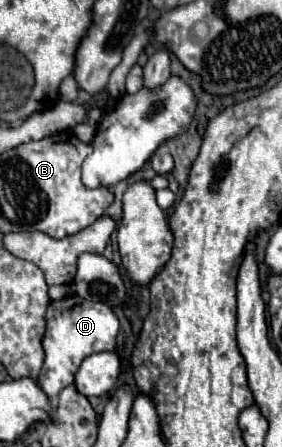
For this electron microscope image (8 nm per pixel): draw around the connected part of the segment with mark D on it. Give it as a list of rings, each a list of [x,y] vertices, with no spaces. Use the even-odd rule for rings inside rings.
[[[73,296],[51,302],[47,308],[47,332],[43,338],[45,364],[37,378],[37,382],[41,384],[45,394],[49,398],[53,398],[65,386],[73,384],[75,372],[87,356],[91,356],[95,352],[115,350],[117,332],[119,332],[119,320],[117,320],[115,312],[103,302],[77,300]]]

